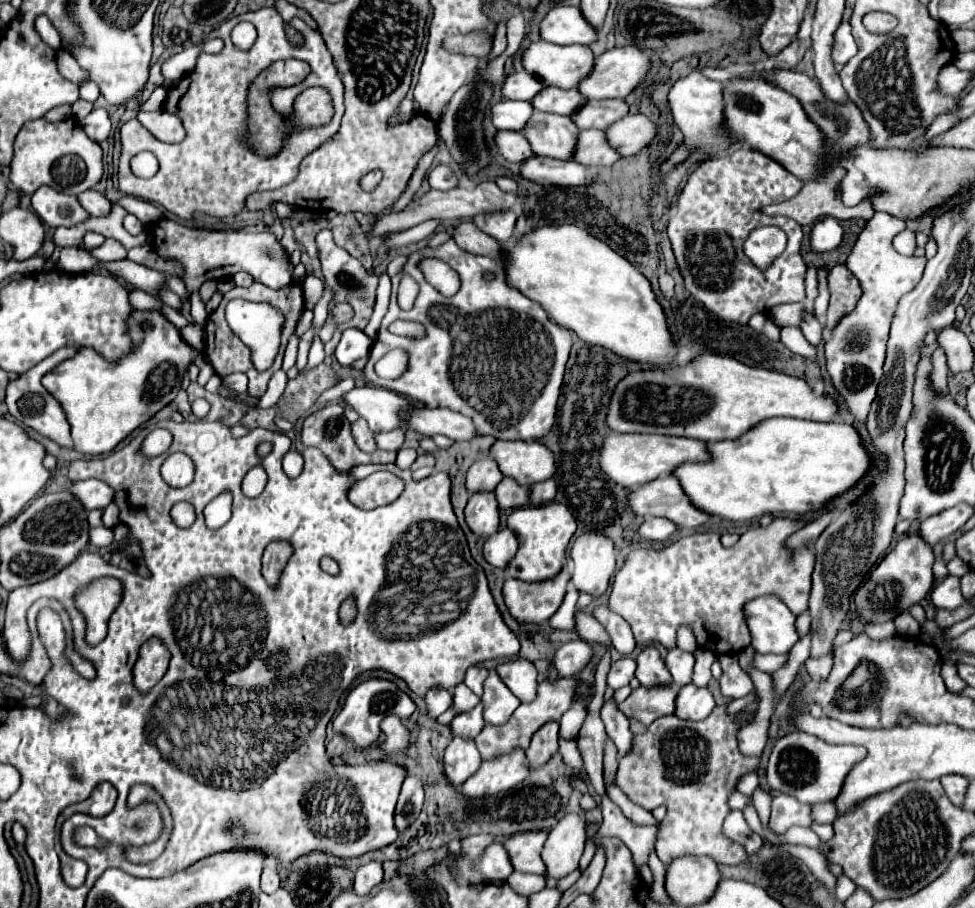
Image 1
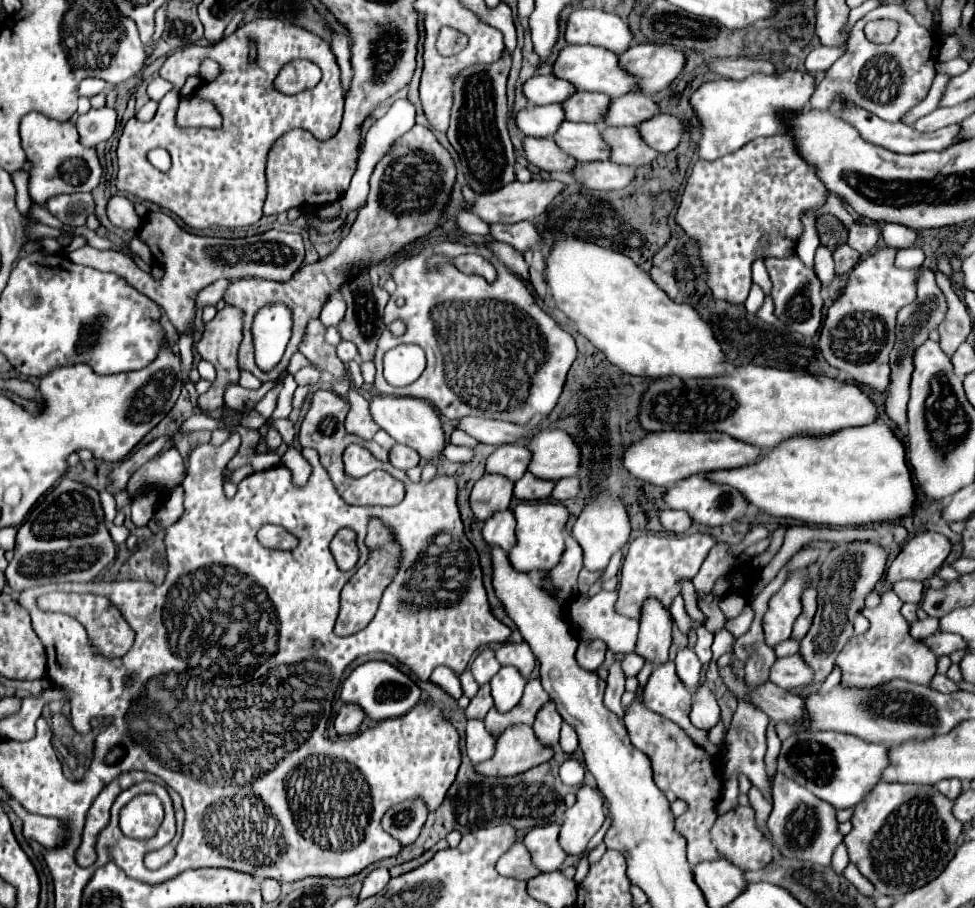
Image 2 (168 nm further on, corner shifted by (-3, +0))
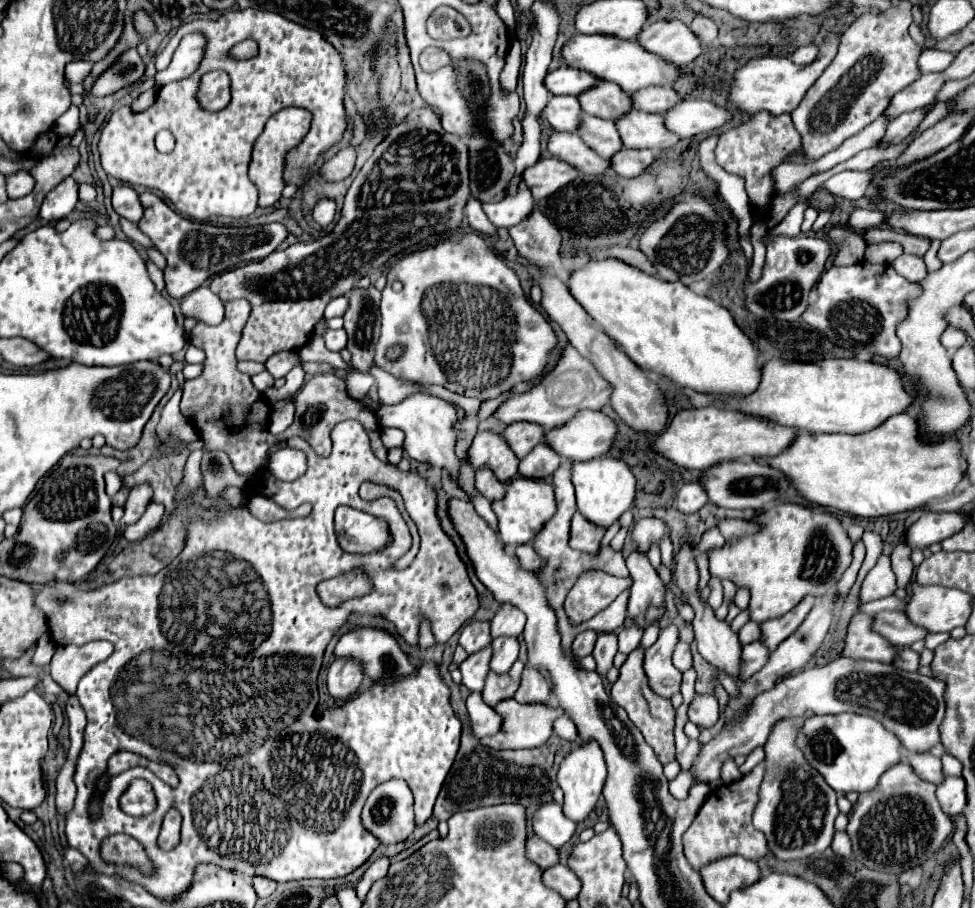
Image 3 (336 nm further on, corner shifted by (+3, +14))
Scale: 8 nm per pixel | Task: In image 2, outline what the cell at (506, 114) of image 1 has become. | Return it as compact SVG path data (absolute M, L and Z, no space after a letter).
M528 104L514 116L514 122L524 136L544 136L544 138L550 138L558 130L562 120L564 110L560 104L546 106Z

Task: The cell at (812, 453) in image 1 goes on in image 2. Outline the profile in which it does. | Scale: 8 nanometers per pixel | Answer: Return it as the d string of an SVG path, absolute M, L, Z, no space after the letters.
M878 422L858 428L842 428L834 434L824 436L786 438L786 442L778 444L770 452L762 452L752 464L732 470L714 470L704 476L718 486L730 486L742 492L748 504L770 516L788 516L804 524L868 524L908 516L914 508L914 486L910 480L910 470L906 466L904 444L886 424Z

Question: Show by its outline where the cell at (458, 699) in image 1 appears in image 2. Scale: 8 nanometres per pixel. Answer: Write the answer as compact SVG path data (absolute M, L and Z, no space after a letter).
M466 670L462 676L460 676L460 682L462 682L462 690L464 690L464 696L468 696L468 698L474 698L474 694L478 692L478 684L476 684L476 680L472 678L472 674L470 674L470 670Z

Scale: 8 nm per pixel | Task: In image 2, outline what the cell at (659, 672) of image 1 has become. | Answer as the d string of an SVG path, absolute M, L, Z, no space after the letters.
M654 598L648 600L642 608L636 654L642 656L652 666L668 662L668 648L672 640L670 632L672 632L670 614L662 608L658 600Z

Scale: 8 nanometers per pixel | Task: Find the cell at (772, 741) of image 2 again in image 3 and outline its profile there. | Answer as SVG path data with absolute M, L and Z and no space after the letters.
M760 762L740 780L718 786L708 794L708 800L702 804L696 820L684 832L684 856L694 870L704 868L708 862L736 854L748 860L760 860L766 856L766 838L752 826L752 812L758 802L758 788L764 778L764 772L766 764Z

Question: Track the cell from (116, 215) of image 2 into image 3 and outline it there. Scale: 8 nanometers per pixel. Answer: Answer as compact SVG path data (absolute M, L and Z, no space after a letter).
M126 184L114 188L112 206L122 218L130 220L132 224L138 224L142 220L142 216L144 216L144 210L142 210L142 204L138 200L138 194Z

